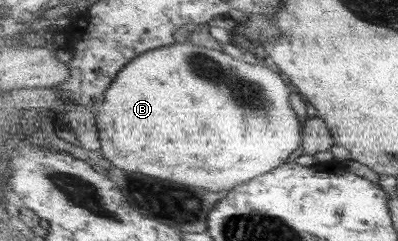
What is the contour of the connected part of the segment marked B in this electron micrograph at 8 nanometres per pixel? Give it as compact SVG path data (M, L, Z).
M190 42L176 43L138 56L134 62L130 62L128 66L122 69L122 72L119 72L117 79L105 92L104 106L96 109L96 124L98 132L102 136L100 140L102 140L104 156L110 162L114 162L118 168L124 168L124 170L130 170L130 172L142 172L146 176L154 176L154 178L162 178L162 180L182 182L182 184L200 186L200 188L212 188L214 192L222 190L222 188L230 190L230 188L239 187L246 181L266 174L266 172L270 172L288 162L289 156L294 152L299 152L303 143L301 120L298 119L292 104L290 104L290 86L280 74L272 72L274 66L271 63L264 67L264 65L252 65L242 62L242 60L242 57L233 58L220 50L206 46L196 46L196 44Z

